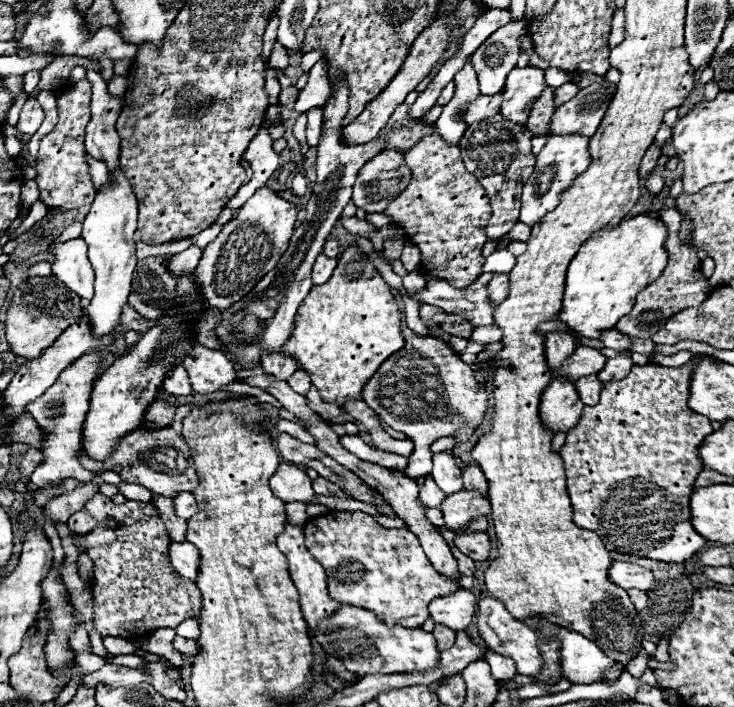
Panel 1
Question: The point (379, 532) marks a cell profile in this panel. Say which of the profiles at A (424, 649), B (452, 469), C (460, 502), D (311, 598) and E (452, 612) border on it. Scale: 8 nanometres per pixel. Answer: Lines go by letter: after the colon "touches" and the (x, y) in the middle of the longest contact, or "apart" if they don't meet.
A: touches (379, 617)
B: apart
C: apart
D: touches (321, 566)
E: touches (437, 597)

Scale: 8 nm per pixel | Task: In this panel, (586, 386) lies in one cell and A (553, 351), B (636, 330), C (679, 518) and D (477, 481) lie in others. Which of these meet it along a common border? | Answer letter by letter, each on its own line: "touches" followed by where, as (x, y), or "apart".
A: apart
B: apart
C: touches (599, 398)
D: apart

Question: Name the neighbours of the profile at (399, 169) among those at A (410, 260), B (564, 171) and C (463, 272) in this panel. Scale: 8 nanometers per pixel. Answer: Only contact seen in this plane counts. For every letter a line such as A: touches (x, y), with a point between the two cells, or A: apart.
A: apart
B: apart
C: touches (406, 186)

